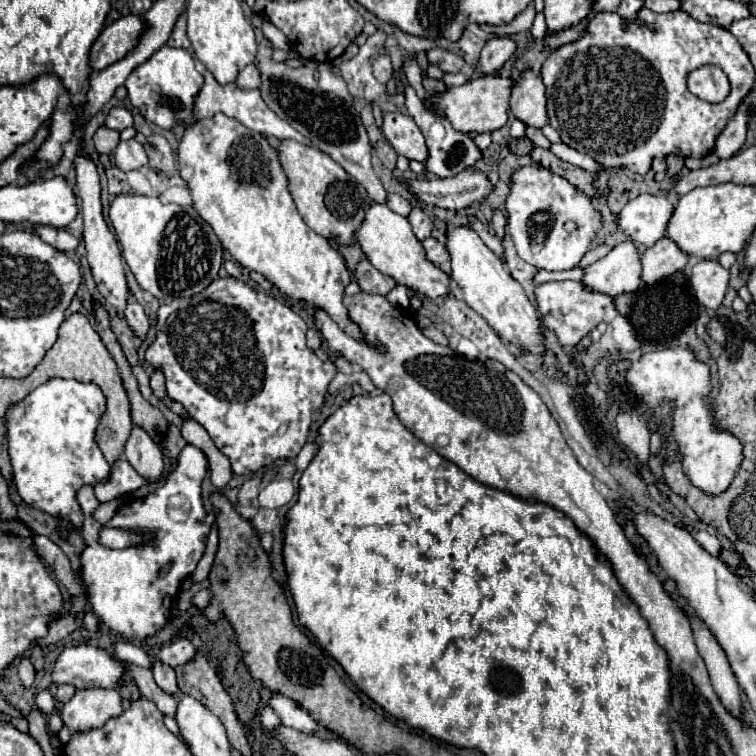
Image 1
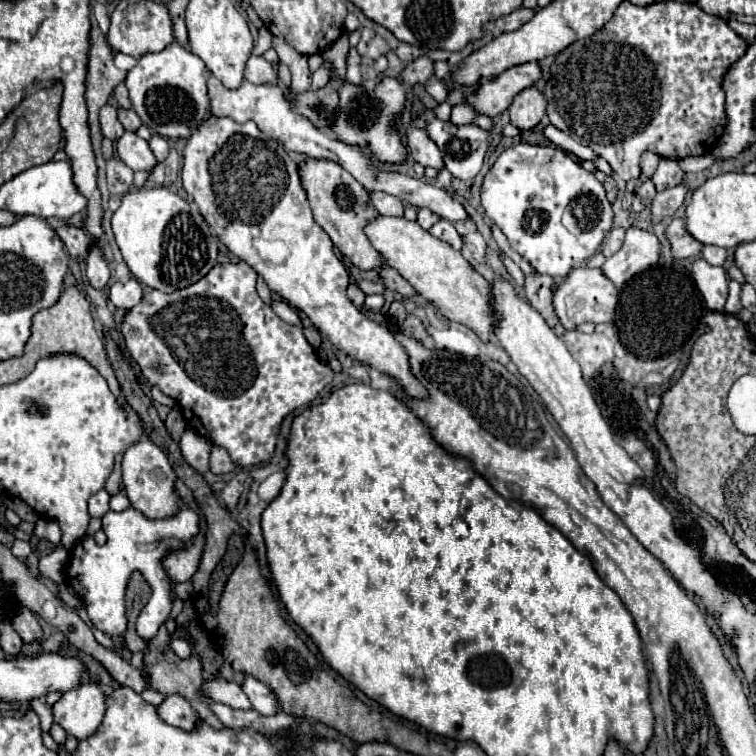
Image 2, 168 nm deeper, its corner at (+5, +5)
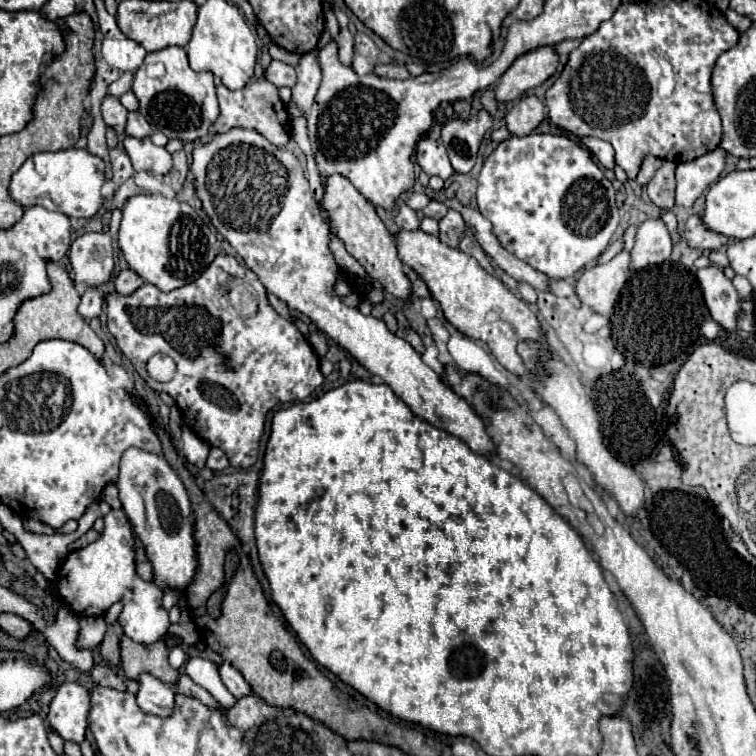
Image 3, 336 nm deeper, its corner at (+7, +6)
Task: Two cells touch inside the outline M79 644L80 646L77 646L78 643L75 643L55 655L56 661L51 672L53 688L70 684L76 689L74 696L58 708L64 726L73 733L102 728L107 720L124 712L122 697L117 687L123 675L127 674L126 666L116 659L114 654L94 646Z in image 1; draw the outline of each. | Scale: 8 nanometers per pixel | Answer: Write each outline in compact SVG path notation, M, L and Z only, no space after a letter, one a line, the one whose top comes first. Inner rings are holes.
M79 643L65 648L54 656L56 659L51 672L51 680L53 680L53 688L63 684L70 684L75 689L90 689L90 688L117 688L123 679L123 675L127 674L126 666L122 661L114 657L114 654L105 652L94 646L84 645Z
M117 688L76 689L74 696L59 706L58 713L71 732L87 732L122 714L121 702Z

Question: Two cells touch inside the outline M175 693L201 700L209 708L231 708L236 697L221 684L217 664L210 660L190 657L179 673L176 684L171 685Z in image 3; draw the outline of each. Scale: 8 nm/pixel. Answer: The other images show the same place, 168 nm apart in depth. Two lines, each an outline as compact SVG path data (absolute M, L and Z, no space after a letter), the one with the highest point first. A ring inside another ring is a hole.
M190 657L183 665L181 672L188 674L198 686L210 692L218 701L219 707L231 708L235 704L237 698L224 687L224 684L221 684L220 673L214 662L204 658Z
M180 671L178 681L176 684L171 685L171 688L175 693L184 694L184 696L191 696L201 700L203 704L207 704L209 708L219 708L219 703L212 697L210 692L205 688L201 688L196 684L188 674Z

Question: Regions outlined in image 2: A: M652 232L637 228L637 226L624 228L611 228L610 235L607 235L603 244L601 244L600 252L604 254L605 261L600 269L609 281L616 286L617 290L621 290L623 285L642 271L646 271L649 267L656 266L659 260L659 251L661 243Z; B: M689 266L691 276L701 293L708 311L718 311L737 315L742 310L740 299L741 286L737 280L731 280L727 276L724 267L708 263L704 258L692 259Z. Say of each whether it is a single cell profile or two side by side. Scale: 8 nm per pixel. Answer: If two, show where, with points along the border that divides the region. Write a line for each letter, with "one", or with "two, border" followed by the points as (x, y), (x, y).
A: two, border (625, 230), (619, 249), (605, 258)
B: two, border (730, 279), (724, 303), (725, 311)

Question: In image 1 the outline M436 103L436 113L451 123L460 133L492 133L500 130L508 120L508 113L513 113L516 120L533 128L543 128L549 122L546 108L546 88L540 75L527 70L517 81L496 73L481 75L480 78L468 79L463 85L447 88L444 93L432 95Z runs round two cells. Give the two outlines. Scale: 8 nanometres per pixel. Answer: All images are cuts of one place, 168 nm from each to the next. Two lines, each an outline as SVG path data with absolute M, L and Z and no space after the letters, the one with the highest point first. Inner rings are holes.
M524 71L510 97L510 113L527 127L543 128L549 122L546 104L546 88L540 75Z
M496 73L481 75L480 78L468 79L463 85L447 88L444 93L432 95L436 103L436 113L451 123L460 133L492 133L500 130L508 120L510 113L510 97L515 87L515 80L505 78Z

